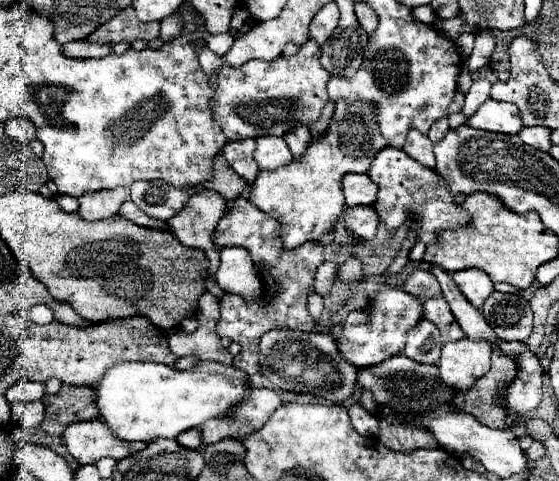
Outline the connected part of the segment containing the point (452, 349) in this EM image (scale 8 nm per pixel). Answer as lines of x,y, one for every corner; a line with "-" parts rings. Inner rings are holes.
461,338
457,342
443,344
437,366
439,376
447,386
457,392
465,392
491,368
491,348
487,342

